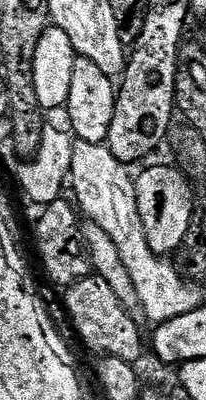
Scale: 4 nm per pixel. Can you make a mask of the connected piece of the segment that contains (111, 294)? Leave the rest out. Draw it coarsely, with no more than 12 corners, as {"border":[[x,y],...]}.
{"border":[[92,273],[70,284],[80,340],[143,359],[138,318]]}

